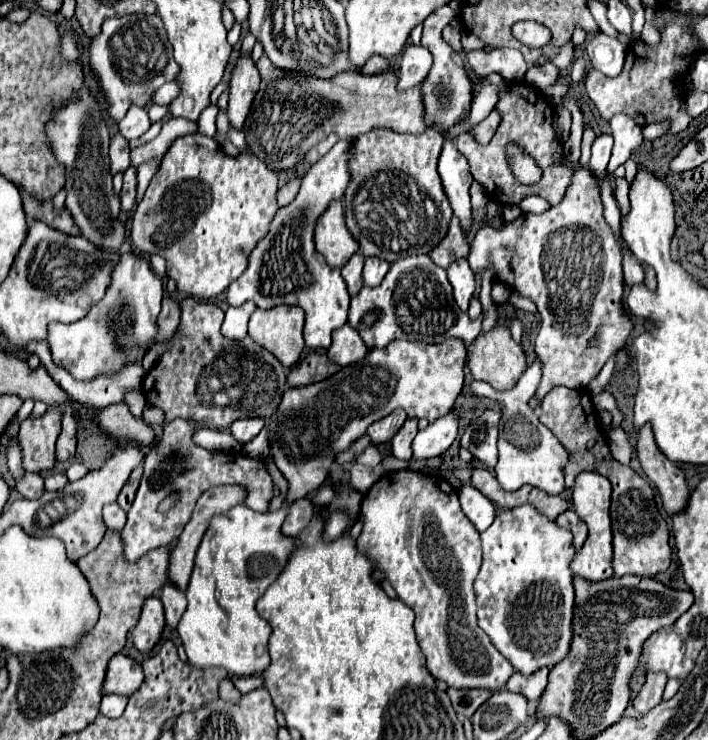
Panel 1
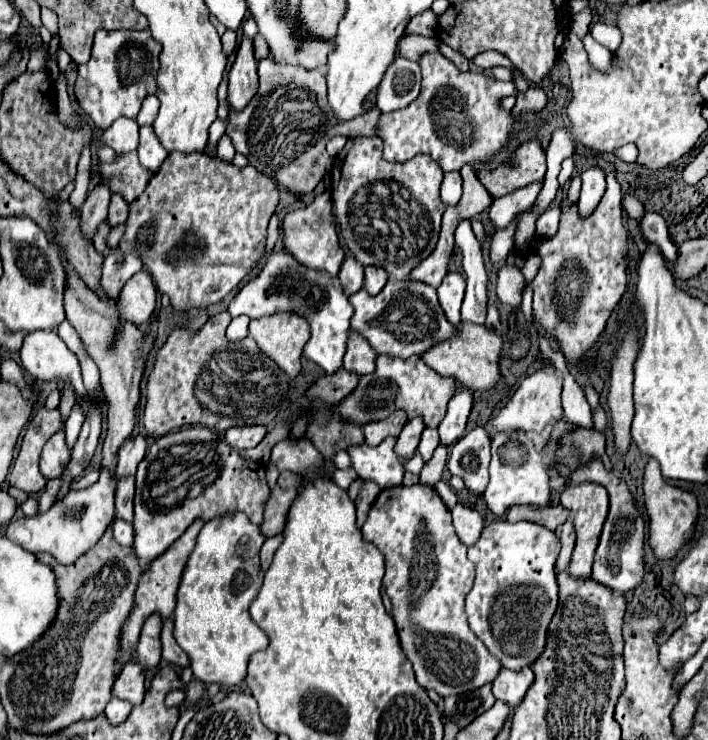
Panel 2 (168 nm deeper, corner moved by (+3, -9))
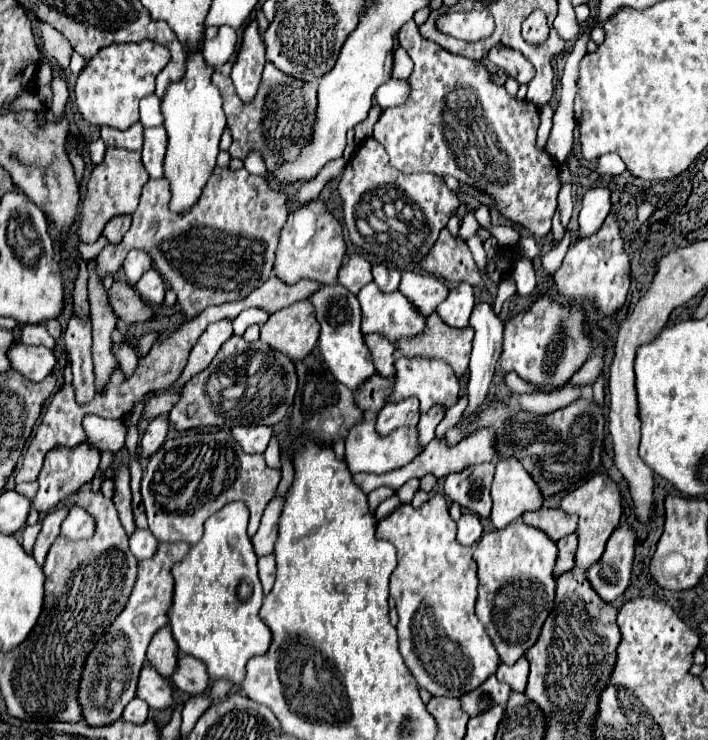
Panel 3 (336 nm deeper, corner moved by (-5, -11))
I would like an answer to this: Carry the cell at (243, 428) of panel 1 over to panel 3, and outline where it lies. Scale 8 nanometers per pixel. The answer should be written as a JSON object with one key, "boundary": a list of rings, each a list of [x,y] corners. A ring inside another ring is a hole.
{"boundary":[[[234,426],[232,436],[242,446],[244,452],[262,454],[272,438],[272,428],[268,428],[268,426]]]}

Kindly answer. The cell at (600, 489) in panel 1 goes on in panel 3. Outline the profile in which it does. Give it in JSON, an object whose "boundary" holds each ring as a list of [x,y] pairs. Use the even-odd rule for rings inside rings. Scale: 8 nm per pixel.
{"boundary":[[[594,474],[590,480],[586,480],[576,490],[568,492],[562,498],[560,508],[564,512],[576,512],[578,514],[578,552],[576,552],[576,566],[582,570],[588,570],[596,560],[600,560],[604,546],[610,538],[610,534],[616,530],[620,516],[622,516],[622,498],[616,482],[606,474]]]}

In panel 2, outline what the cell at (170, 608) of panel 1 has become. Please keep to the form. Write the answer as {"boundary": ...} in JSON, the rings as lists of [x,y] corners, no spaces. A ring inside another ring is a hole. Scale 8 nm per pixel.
{"boundary":[[[166,618],[162,624],[162,658],[172,664],[172,666],[188,666],[188,656],[184,650],[176,644],[174,634],[172,634],[172,618]]]}

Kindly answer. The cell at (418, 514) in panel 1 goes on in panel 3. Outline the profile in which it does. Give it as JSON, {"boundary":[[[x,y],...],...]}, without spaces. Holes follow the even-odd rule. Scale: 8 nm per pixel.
{"boundary":[[[432,496],[420,510],[412,506],[400,506],[396,512],[378,522],[376,536],[396,546],[398,566],[390,578],[390,596],[396,600],[398,610],[398,642],[408,670],[414,674],[418,686],[426,688],[432,696],[454,696],[472,692],[488,676],[492,676],[500,664],[496,650],[492,648],[486,628],[474,614],[476,604],[476,562],[472,548],[456,542],[456,524],[448,514],[448,502],[444,496]]]}

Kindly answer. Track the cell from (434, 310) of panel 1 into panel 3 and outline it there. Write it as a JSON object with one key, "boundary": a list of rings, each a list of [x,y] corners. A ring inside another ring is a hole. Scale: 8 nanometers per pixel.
{"boundary":[[[370,282],[356,298],[362,308],[362,334],[376,332],[396,344],[400,336],[412,338],[424,330],[426,318],[416,312],[402,292],[384,294]]]}

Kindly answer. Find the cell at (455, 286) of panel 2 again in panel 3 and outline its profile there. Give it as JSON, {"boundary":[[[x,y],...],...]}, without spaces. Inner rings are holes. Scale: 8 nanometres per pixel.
{"boundary":[[[462,282],[450,290],[448,298],[436,308],[436,312],[448,326],[466,328],[472,308],[474,308],[474,288]]]}

